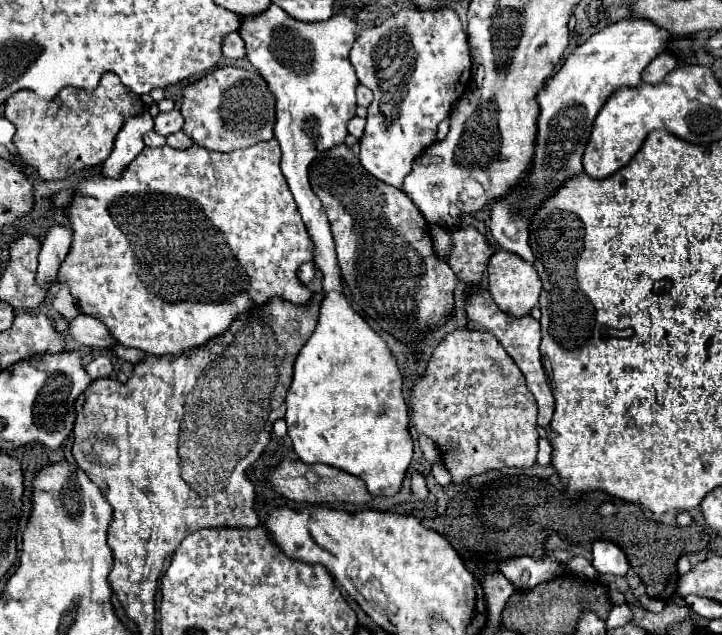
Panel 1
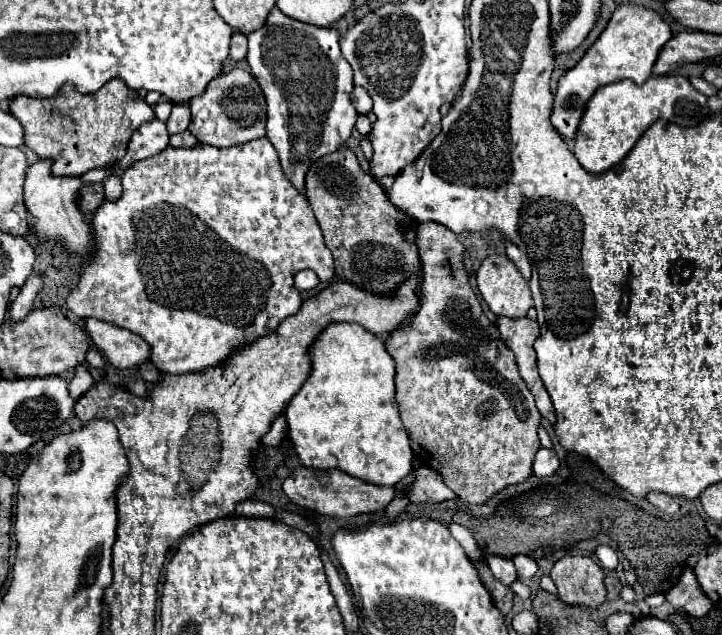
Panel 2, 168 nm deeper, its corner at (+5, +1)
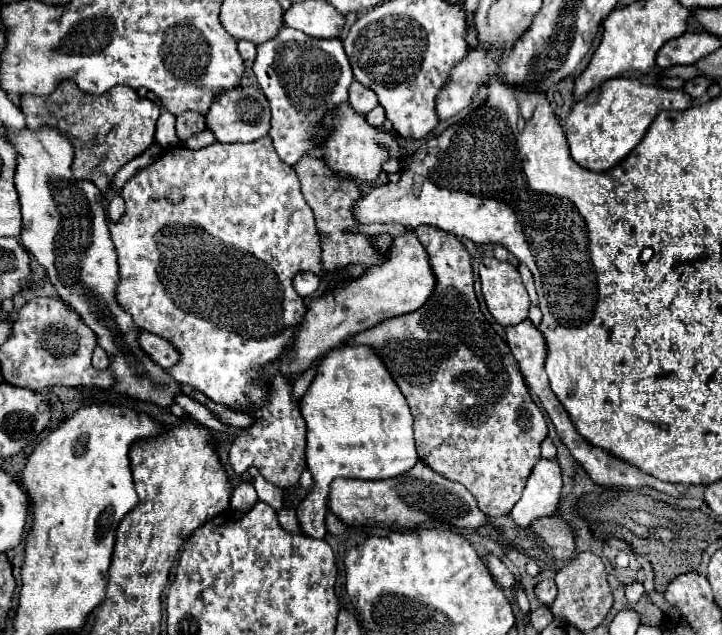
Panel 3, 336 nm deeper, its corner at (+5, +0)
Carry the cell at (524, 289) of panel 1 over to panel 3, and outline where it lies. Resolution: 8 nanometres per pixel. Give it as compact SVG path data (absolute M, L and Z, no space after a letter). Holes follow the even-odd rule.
M485 257L479 265L479 277L487 309L499 325L509 327L527 319L529 295L515 265Z

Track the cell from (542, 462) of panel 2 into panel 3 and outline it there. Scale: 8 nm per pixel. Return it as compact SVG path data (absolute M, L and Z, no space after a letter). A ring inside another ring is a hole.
M541 459L533 467L523 497L513 507L515 523L527 527L533 519L551 515L561 497L561 467L555 459Z

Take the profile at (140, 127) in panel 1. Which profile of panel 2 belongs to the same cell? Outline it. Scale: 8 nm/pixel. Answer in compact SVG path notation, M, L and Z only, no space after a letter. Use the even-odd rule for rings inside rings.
M109 176L103 184L105 184L105 198L111 200L111 202L119 200L119 196L121 196L121 178Z

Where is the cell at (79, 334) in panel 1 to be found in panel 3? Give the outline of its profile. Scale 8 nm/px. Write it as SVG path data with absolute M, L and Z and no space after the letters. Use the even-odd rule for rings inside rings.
M139 331L139 347L151 357L153 363L157 363L163 369L169 369L177 363L179 353L175 351L175 347L171 347L169 341L159 339L157 335L149 333L149 331Z

